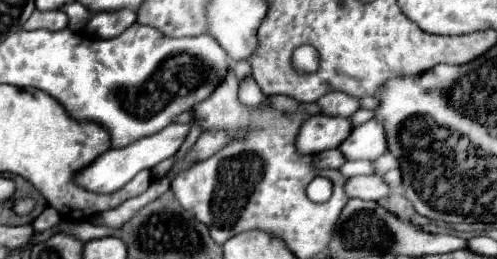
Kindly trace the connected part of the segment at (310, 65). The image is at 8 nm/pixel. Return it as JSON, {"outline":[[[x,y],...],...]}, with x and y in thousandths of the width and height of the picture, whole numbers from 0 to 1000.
{"outline":[[[602,178],[586,216],[586,247],[602,286],[630,286],[642,263],[642,201],[630,178]]]}

